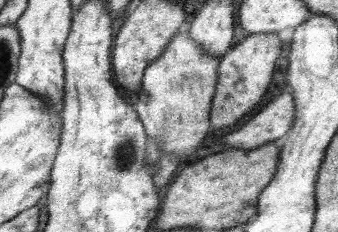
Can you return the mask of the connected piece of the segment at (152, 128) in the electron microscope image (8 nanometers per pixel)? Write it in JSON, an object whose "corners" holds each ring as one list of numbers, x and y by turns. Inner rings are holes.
{"corners":[[185,26,173,37,164,54,145,70,143,89,132,97,148,138,160,142,163,154,176,154,185,160,204,144,212,98,217,90,219,62,221,59,209,55,207,49,192,41]]}

